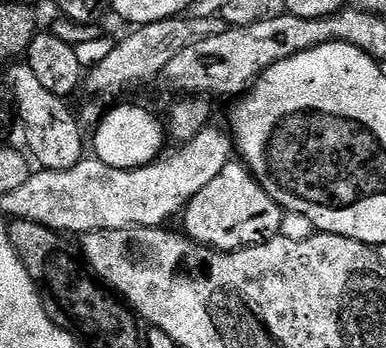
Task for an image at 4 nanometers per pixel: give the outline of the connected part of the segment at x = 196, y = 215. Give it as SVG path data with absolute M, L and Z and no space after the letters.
M230 161L210 185L206 185L184 206L183 234L202 247L212 247L216 251L241 251L244 247L256 247L281 234L286 212L283 207L262 189L243 162Z

